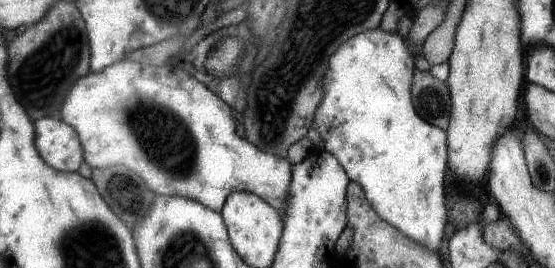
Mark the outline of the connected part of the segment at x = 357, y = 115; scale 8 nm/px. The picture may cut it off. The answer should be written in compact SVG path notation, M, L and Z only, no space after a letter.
M379 26L343 41L331 55L327 71L319 79L323 101L315 111L313 127L320 131L324 149L342 163L350 181L363 187L371 207L382 219L429 251L437 251L443 243L443 233L447 227L445 175L447 153L450 151L447 151L447 133L431 127L415 113L411 103L414 68L414 57L400 33L387 33Z

